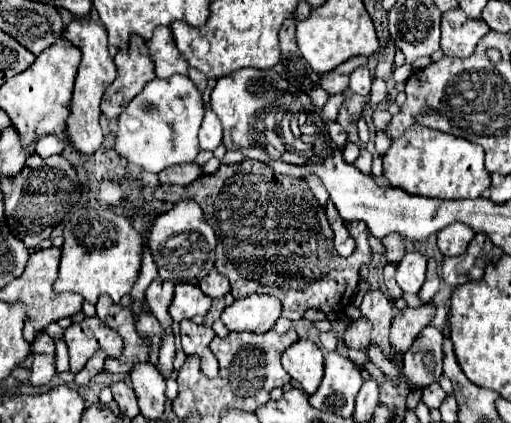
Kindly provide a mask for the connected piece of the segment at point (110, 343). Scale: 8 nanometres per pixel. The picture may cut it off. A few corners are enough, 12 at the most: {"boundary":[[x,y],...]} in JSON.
{"boundary":[[96,316],[70,324],[64,338],[70,372],[98,350],[122,354],[122,338]]}

